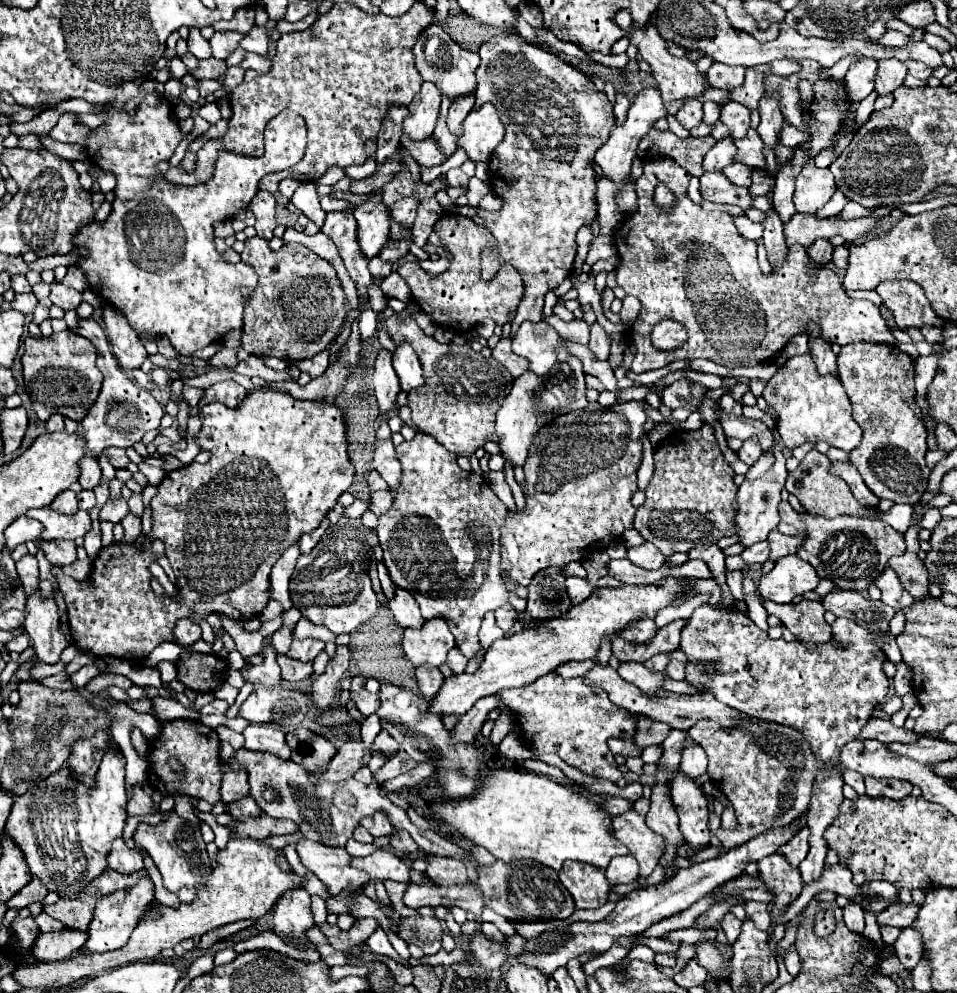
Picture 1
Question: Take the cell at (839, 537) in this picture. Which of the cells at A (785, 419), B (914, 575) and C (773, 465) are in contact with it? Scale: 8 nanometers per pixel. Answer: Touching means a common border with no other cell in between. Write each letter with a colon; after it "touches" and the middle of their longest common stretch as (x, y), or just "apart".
A: apart
B: touches (900, 554)
C: touches (778, 514)

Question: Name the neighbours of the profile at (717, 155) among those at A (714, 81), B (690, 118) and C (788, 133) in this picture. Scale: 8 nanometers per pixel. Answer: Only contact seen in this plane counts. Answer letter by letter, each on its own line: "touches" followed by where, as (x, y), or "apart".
A: apart
B: apart
C: apart

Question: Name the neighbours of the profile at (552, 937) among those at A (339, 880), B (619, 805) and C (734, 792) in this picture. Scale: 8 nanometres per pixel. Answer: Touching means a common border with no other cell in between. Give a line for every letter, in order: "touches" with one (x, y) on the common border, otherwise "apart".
A: apart
B: apart
C: touches (759, 835)

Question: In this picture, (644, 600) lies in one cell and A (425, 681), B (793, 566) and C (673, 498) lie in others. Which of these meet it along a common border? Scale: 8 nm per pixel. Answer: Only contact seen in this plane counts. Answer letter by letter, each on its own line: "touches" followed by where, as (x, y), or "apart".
A: touches (439, 690)
B: apart
C: apart

